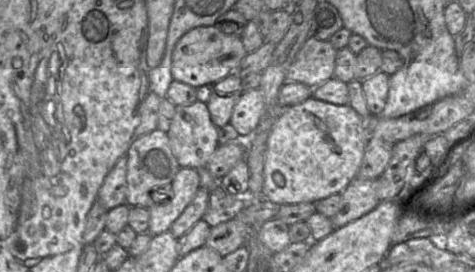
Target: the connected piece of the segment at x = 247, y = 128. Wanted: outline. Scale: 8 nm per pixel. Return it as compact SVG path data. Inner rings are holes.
M260 88L244 91L234 106L230 123L242 139L255 132L265 112L265 99Z

